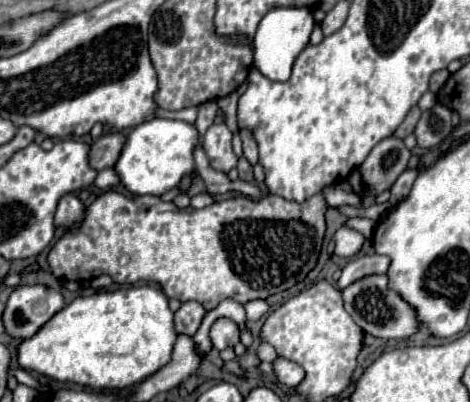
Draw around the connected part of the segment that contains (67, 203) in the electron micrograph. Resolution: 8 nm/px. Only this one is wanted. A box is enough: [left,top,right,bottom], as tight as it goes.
[54,192,84,226]

